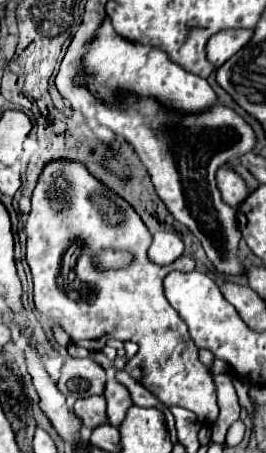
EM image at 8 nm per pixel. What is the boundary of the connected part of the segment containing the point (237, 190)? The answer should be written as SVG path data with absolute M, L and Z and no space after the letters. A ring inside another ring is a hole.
M220 168L216 180L218 180L218 188L220 188L220 192L222 192L224 202L230 204L232 208L238 208L240 202L248 196L246 180L244 180L236 170Z

